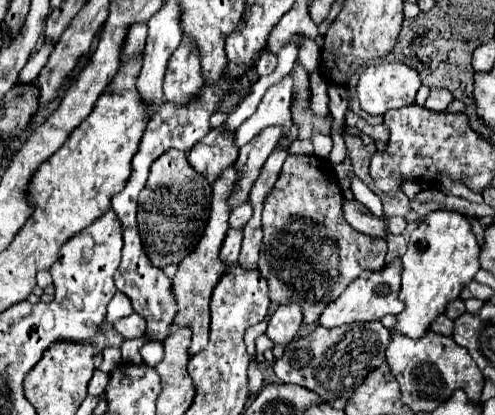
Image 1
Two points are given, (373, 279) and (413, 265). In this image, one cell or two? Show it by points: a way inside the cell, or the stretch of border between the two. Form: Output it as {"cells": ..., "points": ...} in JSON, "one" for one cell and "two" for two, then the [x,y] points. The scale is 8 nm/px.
{"cells":"two","points":[[396,315],[401,314],[404,311],[403,302],[399,299],[399,293],[401,290],[401,277],[403,272],[403,264],[401,261],[401,257]]}

